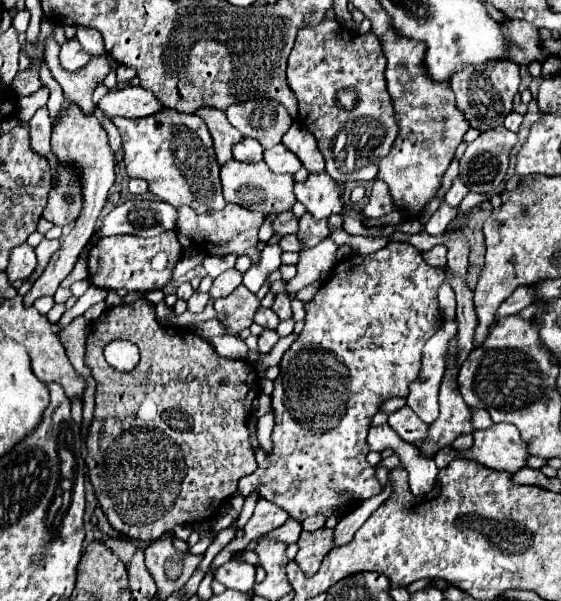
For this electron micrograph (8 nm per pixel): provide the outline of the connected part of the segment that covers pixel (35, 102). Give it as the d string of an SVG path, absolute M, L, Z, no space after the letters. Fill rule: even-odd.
M40 87L36 93L28 95L28 97L22 97L18 101L18 119L20 121L30 121L30 117L36 113L36 109L40 107L46 107L46 101L48 101L48 89L46 87Z

